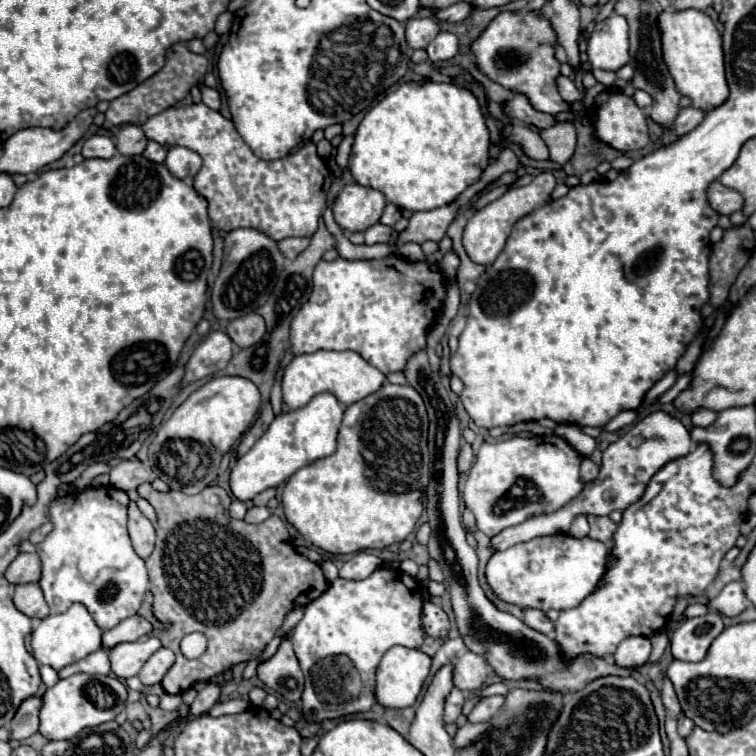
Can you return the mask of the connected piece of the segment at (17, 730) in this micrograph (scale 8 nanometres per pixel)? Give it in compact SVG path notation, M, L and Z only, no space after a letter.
M31 696L21 704L21 708L17 710L17 716L11 720L11 738L23 740L33 736L39 730L41 706L43 706L41 696Z

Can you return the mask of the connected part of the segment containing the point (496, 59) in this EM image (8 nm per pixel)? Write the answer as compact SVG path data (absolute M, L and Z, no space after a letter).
M501 12L491 20L487 30L473 42L473 54L477 66L495 82L503 84L511 92L521 92L529 96L531 104L549 114L569 110L569 104L557 94L557 60L553 54L555 32L547 18L541 18L539 12Z

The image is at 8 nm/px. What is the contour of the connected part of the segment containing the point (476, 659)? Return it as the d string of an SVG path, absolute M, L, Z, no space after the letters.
M463 652L453 664L453 684L463 692L477 692L487 678L489 666L475 652Z

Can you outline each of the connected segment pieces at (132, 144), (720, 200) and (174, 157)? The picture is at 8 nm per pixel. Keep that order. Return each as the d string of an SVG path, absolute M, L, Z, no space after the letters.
M123 126L117 134L117 150L123 156L135 156L141 154L145 150L147 144L147 136L143 134L143 130L139 126Z
M713 180L707 188L707 200L711 204L711 208L719 214L733 214L737 210L743 208L743 200L739 192L733 192L731 188L725 188L719 180Z
M173 146L169 148L165 164L177 178L193 178L201 168L201 156L185 146Z

